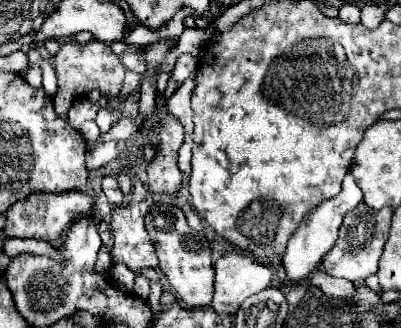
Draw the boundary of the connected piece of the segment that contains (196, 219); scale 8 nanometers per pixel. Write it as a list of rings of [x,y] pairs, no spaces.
[[[186,204],[186,206],[182,206],[182,212],[186,212],[186,220],[188,220],[188,224],[194,228],[194,230],[198,230],[198,232],[204,232],[204,226],[202,226],[202,220],[200,220],[200,216]]]

